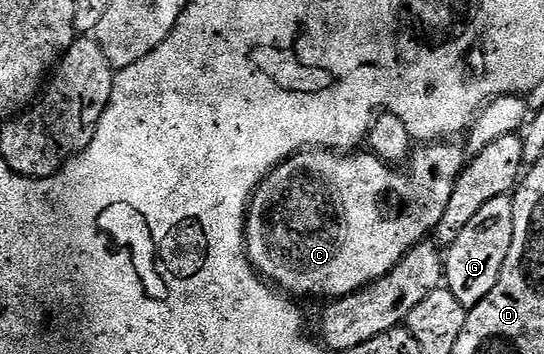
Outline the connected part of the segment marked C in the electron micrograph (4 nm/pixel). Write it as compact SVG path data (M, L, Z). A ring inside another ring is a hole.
M427 143L416 148L402 171L396 171L386 161L370 151L332 151L316 147L294 153L288 161L282 161L264 179L262 184L255 189L254 196L251 197L251 203L247 206L247 257L272 286L278 287L282 292L295 299L300 299L299 297L338 299L347 297L358 289L364 289L366 285L371 285L389 271L393 271L393 267L397 267L399 261L406 256L410 249L415 248L420 241L438 230L441 215L445 215L445 206L449 204L449 195L453 195L453 187L463 171L464 165L469 160L468 154L463 154L462 147L455 144L459 143ZM391 189L399 197L391 197Z

